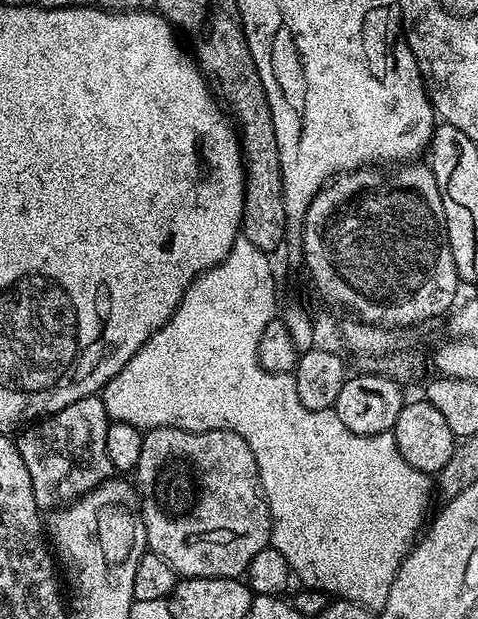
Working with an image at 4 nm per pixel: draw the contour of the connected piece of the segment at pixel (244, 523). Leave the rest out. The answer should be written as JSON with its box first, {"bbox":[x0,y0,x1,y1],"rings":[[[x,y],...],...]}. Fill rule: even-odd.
{"bbox":[136,427,272,579],"rings":[[[152,427],[143,434],[140,461],[136,468],[136,491],[140,496],[140,514],[146,530],[146,545],[153,554],[164,557],[168,565],[177,571],[179,576],[188,579],[200,577],[216,577],[217,579],[236,579],[245,576],[248,565],[260,549],[271,546],[270,528],[272,520],[262,493],[262,485],[258,481],[256,457],[252,457],[252,449],[248,449],[248,441],[231,431],[185,431],[179,427]]]}

